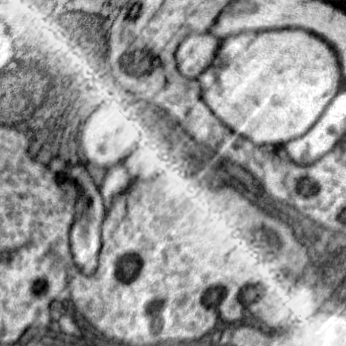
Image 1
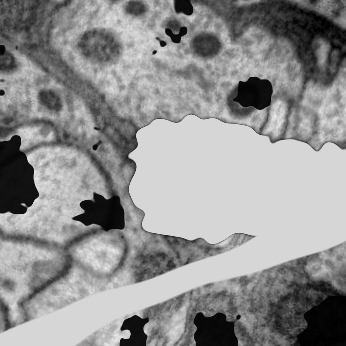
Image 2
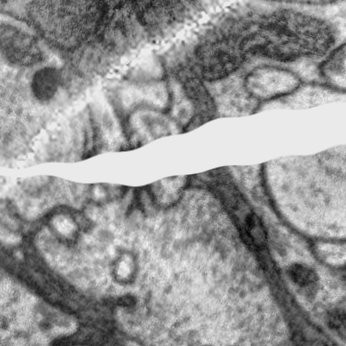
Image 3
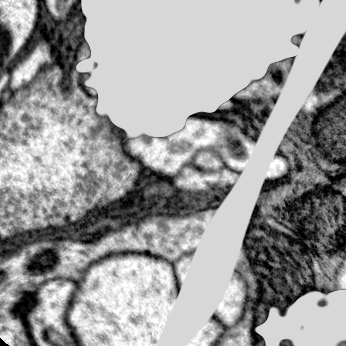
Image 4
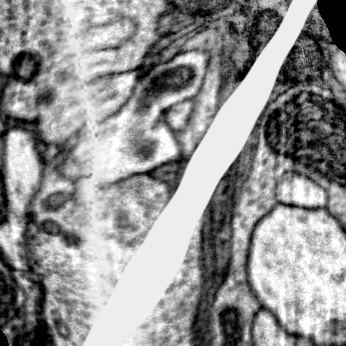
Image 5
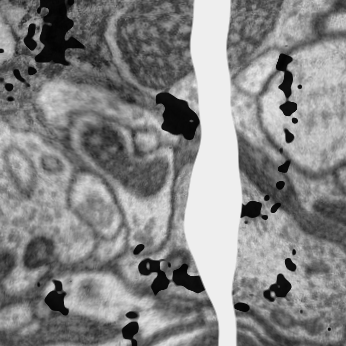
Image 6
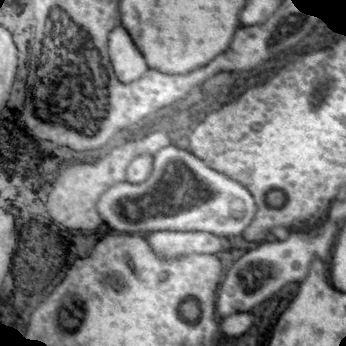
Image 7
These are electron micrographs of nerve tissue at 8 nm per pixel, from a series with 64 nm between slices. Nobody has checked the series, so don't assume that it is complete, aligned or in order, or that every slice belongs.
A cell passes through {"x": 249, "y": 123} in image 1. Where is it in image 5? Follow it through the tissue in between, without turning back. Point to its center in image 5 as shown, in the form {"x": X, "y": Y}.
{"x": 309, "y": 275}

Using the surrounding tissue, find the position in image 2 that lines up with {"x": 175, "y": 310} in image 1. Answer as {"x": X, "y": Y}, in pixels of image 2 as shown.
{"x": 214, "y": 41}

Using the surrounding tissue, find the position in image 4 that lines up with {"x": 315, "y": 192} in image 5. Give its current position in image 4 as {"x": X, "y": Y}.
{"x": 228, "y": 317}

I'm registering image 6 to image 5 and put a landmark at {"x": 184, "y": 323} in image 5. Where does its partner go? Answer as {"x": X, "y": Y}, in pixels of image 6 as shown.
{"x": 311, "y": 245}

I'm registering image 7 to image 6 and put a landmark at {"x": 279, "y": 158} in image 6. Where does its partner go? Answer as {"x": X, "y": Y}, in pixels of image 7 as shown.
{"x": 203, "y": 77}

